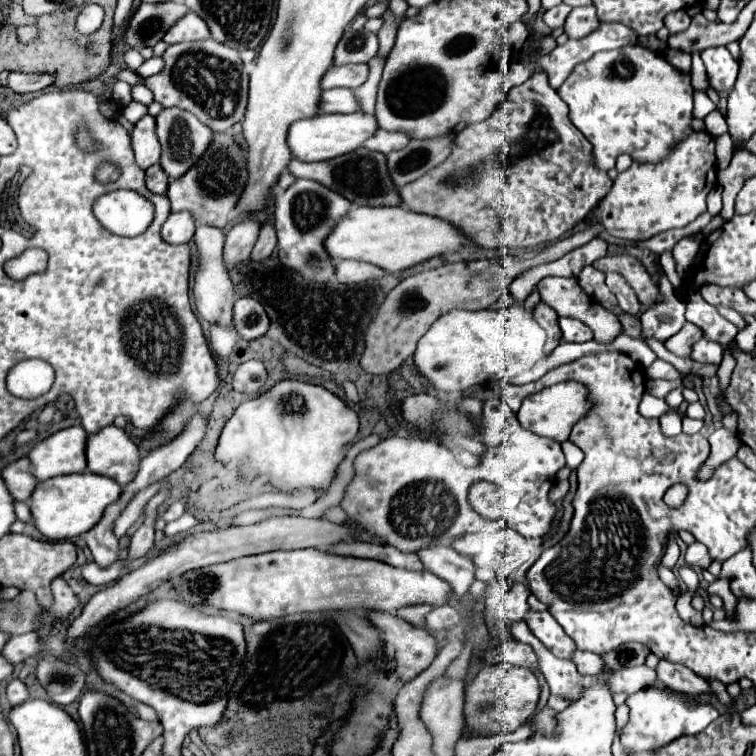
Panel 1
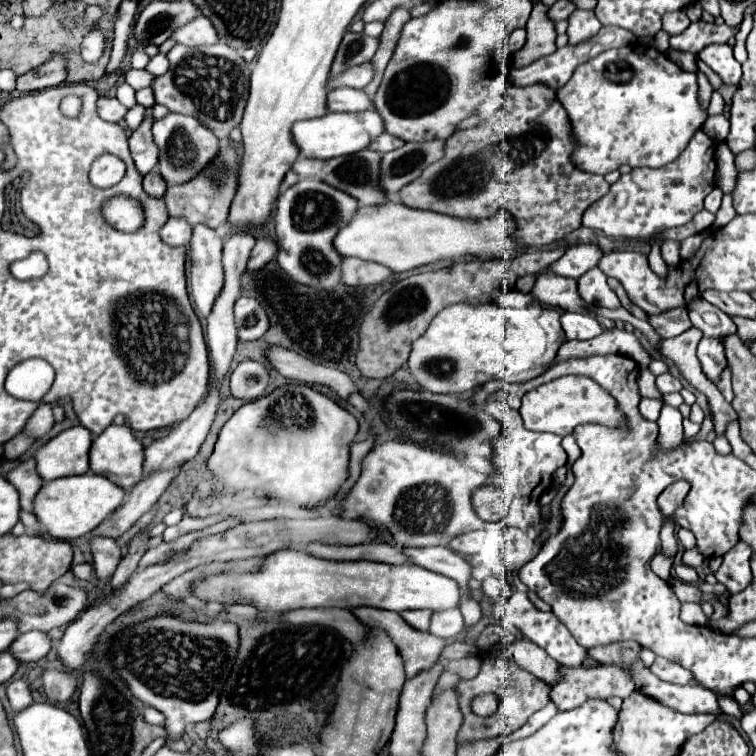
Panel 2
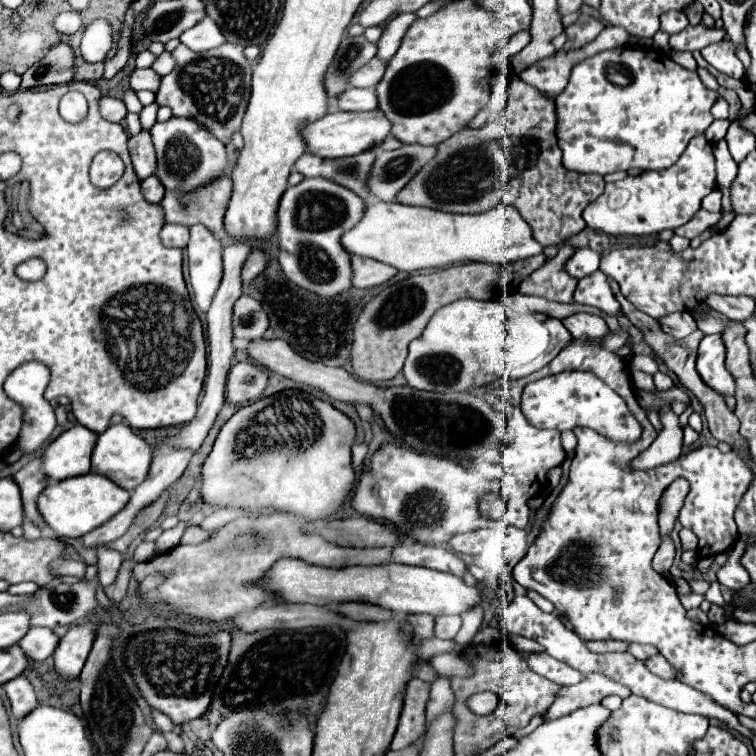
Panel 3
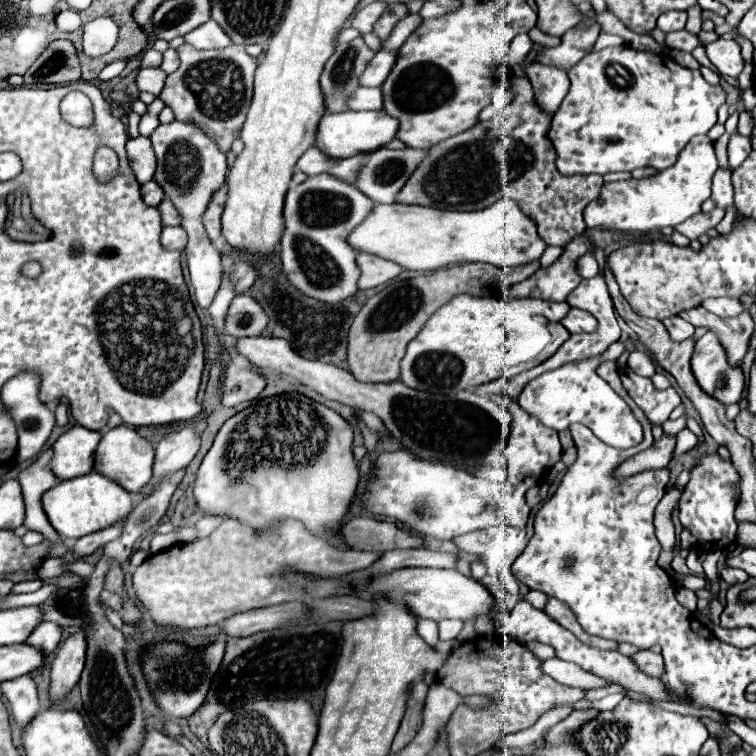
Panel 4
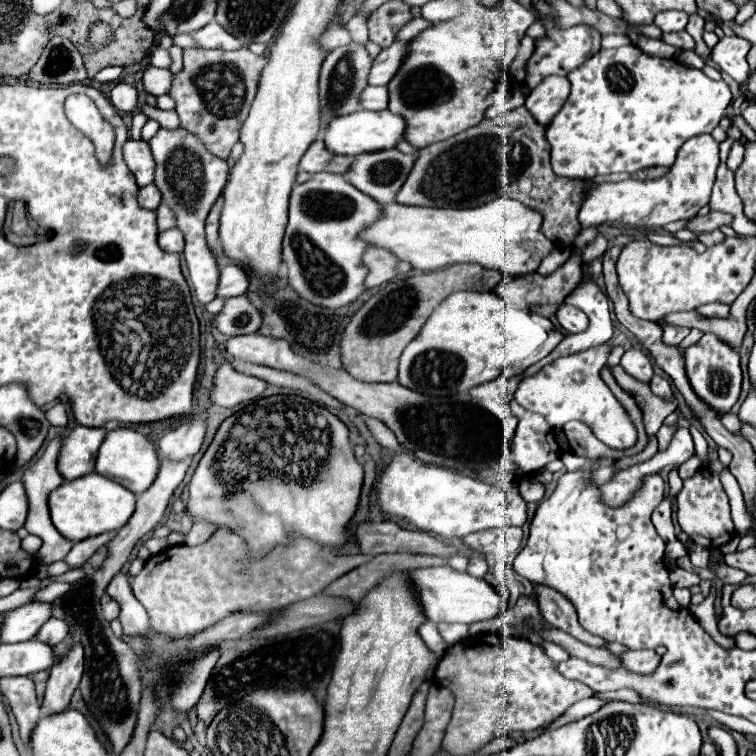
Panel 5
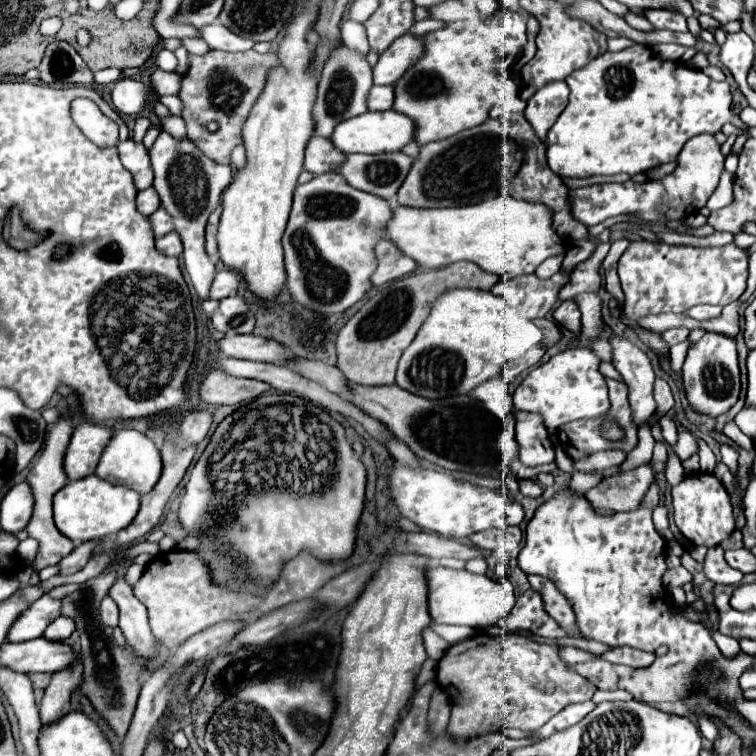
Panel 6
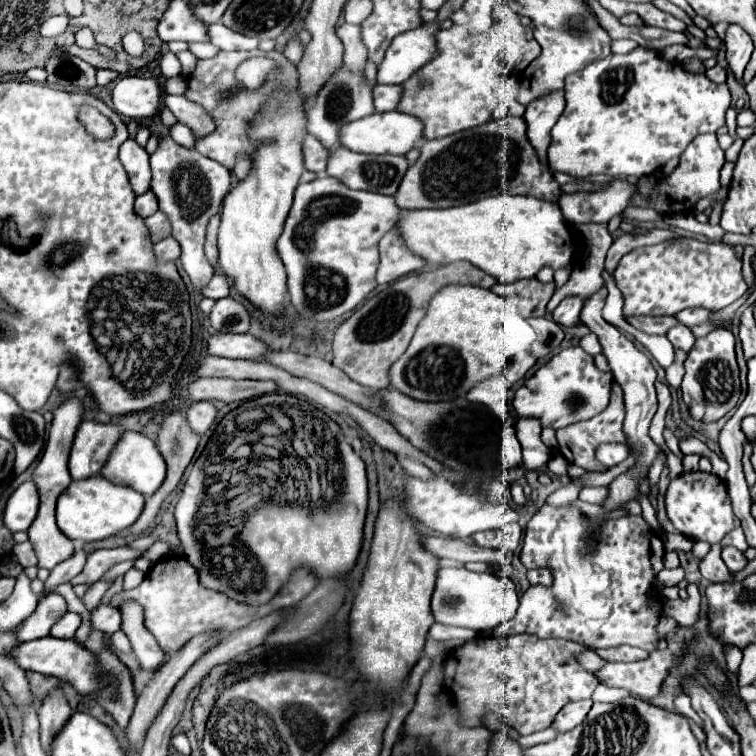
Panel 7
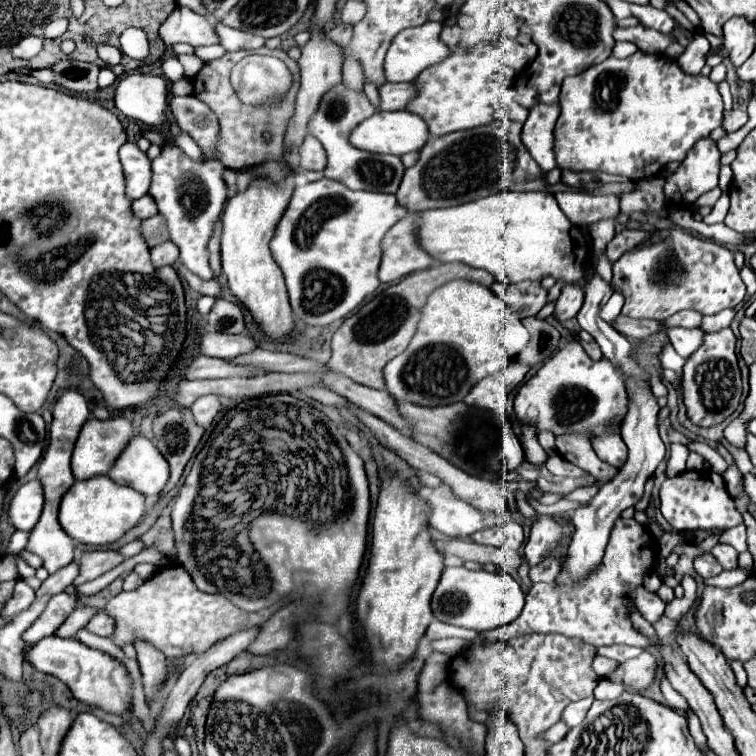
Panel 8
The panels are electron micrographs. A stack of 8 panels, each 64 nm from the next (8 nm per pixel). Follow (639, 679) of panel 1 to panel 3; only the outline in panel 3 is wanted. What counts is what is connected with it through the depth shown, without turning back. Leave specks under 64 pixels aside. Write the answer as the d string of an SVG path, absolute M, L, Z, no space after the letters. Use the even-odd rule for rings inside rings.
M586 674L586 680L582 684L562 688L562 692L558 694L558 700L554 700L554 704L548 708L544 722L552 722L564 714L574 712L576 708L596 704L610 694L618 694L620 698L626 698L630 690L618 682L612 682L602 674Z

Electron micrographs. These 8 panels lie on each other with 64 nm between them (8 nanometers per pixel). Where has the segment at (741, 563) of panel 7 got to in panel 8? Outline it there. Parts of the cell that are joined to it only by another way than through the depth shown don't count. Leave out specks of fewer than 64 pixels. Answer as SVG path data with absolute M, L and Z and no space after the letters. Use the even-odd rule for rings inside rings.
M716 544L710 550L710 554L718 560L718 564L724 570L734 570L736 568L736 556L738 556L738 552L732 546L728 546L728 544Z

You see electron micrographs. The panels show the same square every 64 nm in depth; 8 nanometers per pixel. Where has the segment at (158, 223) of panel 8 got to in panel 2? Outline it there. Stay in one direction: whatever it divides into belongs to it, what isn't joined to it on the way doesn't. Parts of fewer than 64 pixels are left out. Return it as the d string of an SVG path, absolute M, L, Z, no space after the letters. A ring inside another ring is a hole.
M222 142L222 152L210 168L206 168L200 176L196 176L188 184L168 186L168 190L164 194L168 216L170 218L184 218L192 226L206 224L212 230L222 228L228 222L228 210L230 210L236 188L238 188L238 154L234 148L228 146L228 142Z

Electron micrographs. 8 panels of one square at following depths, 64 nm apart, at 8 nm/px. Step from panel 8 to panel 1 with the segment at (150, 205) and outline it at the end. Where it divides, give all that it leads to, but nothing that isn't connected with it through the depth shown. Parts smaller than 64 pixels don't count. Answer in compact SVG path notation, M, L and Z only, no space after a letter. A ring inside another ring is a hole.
M150 166L146 170L146 188L152 194L166 194L168 178L166 178L166 174L162 174L162 168L160 166Z

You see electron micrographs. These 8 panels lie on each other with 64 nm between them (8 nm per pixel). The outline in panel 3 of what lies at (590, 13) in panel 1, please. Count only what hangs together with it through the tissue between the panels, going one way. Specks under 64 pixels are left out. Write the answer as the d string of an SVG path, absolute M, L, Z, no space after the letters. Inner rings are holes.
M582 14L572 26L568 26L568 32L566 32L568 40L566 40L562 50L578 50L578 48L586 46L588 42L592 42L602 32L602 28L604 26L596 18Z

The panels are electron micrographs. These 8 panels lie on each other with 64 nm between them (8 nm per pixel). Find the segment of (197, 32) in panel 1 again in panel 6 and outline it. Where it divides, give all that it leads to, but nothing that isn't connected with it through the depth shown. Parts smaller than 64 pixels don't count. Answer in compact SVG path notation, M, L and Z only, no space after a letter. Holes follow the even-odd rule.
M210 24L206 28L202 28L202 36L212 48L216 50L226 50L226 52L240 52L240 50L250 50L256 42L254 40L246 40L242 36L236 36L234 32L230 32L226 26L222 24Z

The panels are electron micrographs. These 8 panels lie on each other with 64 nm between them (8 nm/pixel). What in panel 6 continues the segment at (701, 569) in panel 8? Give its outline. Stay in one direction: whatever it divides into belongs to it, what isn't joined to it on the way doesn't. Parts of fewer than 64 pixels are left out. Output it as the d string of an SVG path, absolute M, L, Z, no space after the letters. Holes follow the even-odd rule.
M712 546L708 548L708 554L704 558L704 574L708 580L716 584L738 584L742 580L742 572L730 568L724 560L724 550L722 546Z

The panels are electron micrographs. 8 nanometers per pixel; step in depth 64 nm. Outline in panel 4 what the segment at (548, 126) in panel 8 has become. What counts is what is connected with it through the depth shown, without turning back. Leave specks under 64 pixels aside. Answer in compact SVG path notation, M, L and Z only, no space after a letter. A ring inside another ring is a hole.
M530 64L530 68L526 68L526 72L528 72L528 80L534 88L536 106L552 116L558 110L558 106L562 104L564 96L568 94L568 88L570 88L566 72L562 72L558 68L546 68L540 64Z

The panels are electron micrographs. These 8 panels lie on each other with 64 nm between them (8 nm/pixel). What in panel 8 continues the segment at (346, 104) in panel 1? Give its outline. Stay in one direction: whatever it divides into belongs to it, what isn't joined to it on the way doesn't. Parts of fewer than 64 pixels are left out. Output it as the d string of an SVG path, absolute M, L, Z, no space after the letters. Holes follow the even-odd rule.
M414 82L384 84L380 88L380 110L404 110L416 96Z

